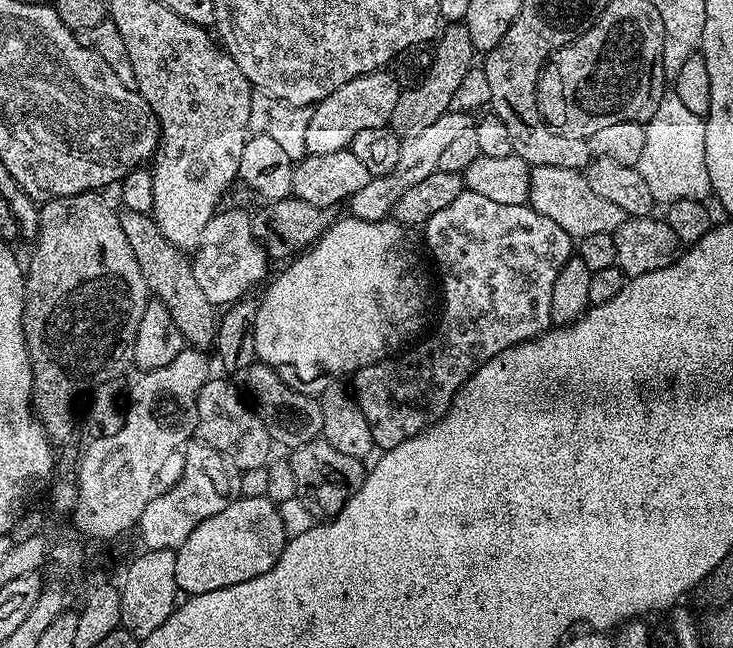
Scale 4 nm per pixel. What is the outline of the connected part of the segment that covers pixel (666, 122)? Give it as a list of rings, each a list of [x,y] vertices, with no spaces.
[[[665,94],[660,100],[658,110],[644,124],[646,130],[646,147],[642,150],[642,158],[638,165],[642,178],[646,178],[646,186],[650,186],[650,194],[657,205],[667,206],[679,200],[704,200],[711,193],[710,170],[706,170],[706,130],[705,117],[689,111],[681,99],[673,94]]]

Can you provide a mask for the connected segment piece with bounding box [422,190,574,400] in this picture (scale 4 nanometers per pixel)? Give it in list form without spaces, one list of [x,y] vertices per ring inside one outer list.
[[[467,190],[458,194],[446,210],[438,210],[434,218],[427,220],[422,225],[422,232],[433,262],[440,267],[440,284],[444,287],[444,313],[438,317],[442,334],[433,333],[438,356],[434,374],[442,390],[452,390],[450,398],[453,400],[461,386],[487,360],[549,331],[552,324],[550,294],[562,266],[573,259],[574,240],[558,222],[550,222],[550,218],[538,214],[528,204],[505,206]]]

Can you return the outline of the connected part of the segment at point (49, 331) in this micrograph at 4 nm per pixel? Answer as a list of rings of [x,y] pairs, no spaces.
[[[99,191],[79,192],[73,196],[63,196],[53,200],[45,200],[39,205],[40,233],[34,241],[36,249],[32,252],[32,261],[26,264],[26,279],[24,282],[24,337],[32,363],[32,406],[48,433],[49,440],[59,442],[64,440],[72,432],[72,403],[76,396],[91,393],[93,388],[105,384],[111,380],[120,380],[123,372],[133,367],[134,342],[138,342],[138,326],[142,323],[142,314],[146,314],[146,306],[150,299],[150,293],[146,286],[146,278],[142,278],[142,270],[138,266],[138,258],[134,258],[134,250],[130,250],[130,242],[126,239],[126,233],[122,231],[120,212],[112,209],[103,200]]]

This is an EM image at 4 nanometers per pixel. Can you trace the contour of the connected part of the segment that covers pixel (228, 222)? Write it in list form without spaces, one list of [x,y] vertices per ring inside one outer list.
[[[217,211],[213,216],[206,226],[204,237],[200,239],[200,247],[195,249],[194,255],[191,257],[194,278],[198,281],[202,294],[206,294],[206,298],[210,298],[210,302],[214,306],[234,304],[237,300],[245,297],[249,293],[247,291],[267,274],[268,264],[270,264],[268,253],[262,250],[262,245],[253,232],[253,217],[231,216],[230,213],[224,211]]]

